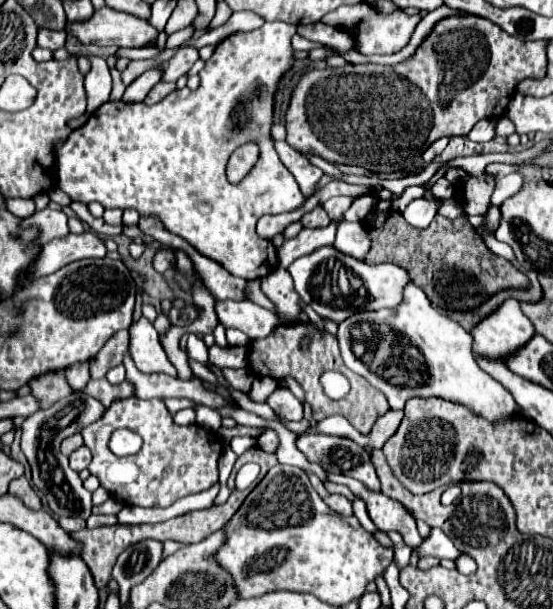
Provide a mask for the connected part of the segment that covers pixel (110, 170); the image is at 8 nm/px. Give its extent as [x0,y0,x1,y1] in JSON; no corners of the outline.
[56,21,304,279]

